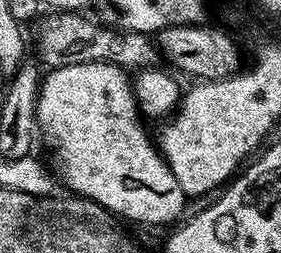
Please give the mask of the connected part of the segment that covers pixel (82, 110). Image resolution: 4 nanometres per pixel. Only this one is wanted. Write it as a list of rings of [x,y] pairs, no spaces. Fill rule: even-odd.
[[[109,61],[64,65],[58,69],[50,68],[48,72],[41,78],[41,90],[37,96],[37,127],[40,136],[45,136],[46,143],[53,148],[52,168],[60,184],[70,194],[103,206],[117,219],[126,217],[141,225],[176,222],[176,217],[185,209],[187,198],[171,167],[162,157],[160,148],[154,142],[153,145],[149,142],[141,126],[143,117],[137,107],[130,74]]]

